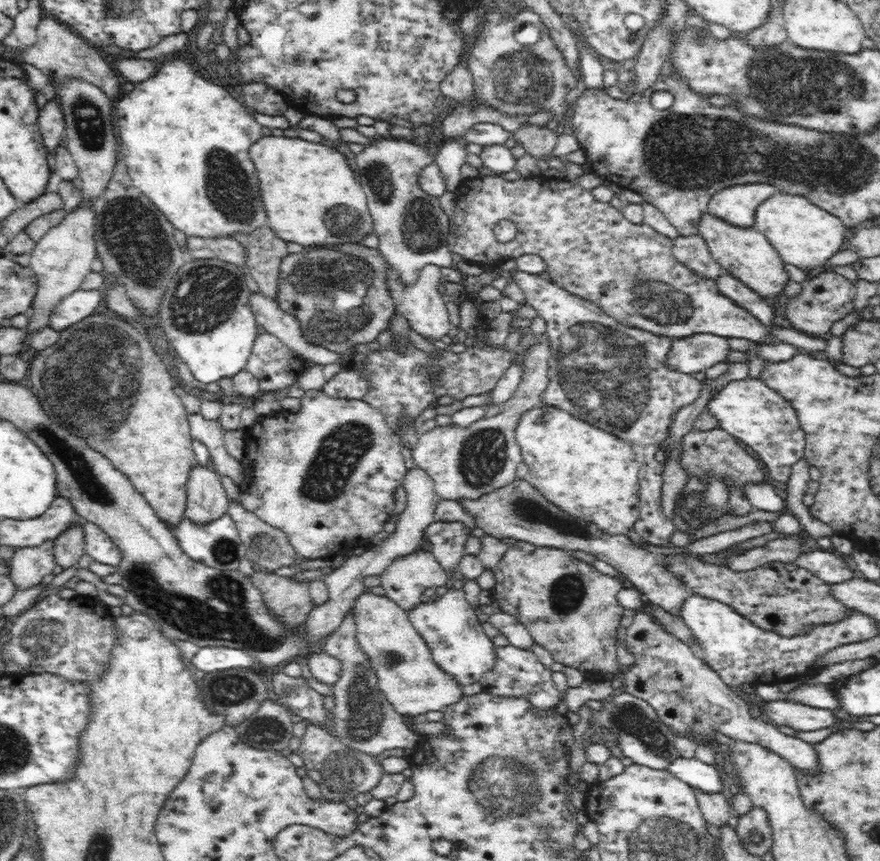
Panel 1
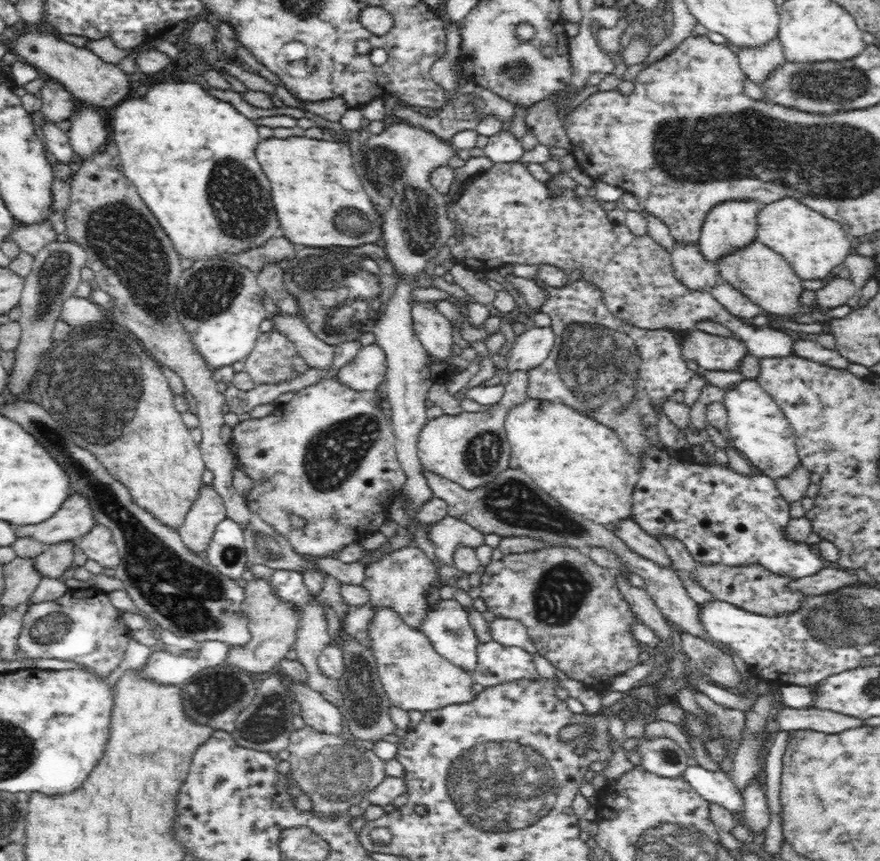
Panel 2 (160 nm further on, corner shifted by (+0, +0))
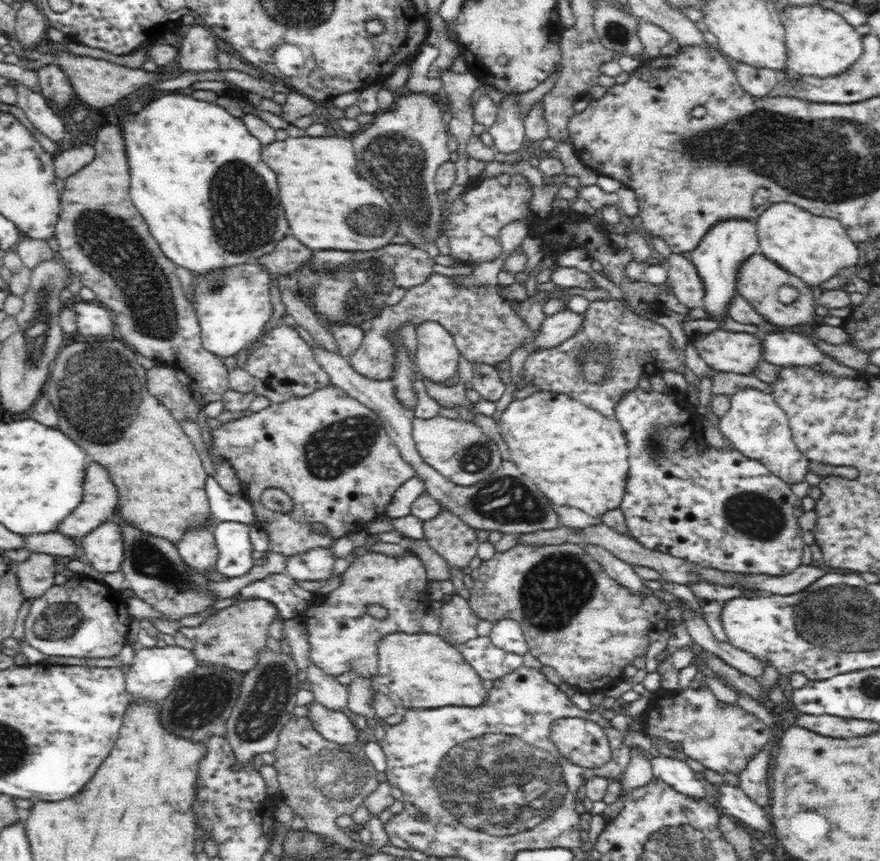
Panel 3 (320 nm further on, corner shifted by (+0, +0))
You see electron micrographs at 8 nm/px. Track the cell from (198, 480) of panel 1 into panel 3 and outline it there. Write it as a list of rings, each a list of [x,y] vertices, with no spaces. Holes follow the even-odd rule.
[[[211,526],[204,530],[188,530],[184,538],[177,544],[182,561],[192,572],[205,575],[215,570],[215,563],[218,560],[218,550],[215,546]]]

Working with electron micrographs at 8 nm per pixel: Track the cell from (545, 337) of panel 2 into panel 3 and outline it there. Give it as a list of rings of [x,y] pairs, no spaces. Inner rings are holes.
[[[568,308],[561,309],[553,316],[547,316],[538,333],[535,333],[533,345],[549,350],[574,336],[583,327],[583,314],[574,313]]]

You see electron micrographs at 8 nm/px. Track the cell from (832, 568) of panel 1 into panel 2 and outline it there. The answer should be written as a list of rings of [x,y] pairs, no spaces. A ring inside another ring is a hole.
[[[658,442],[656,448],[650,448],[636,466],[638,480],[633,490],[630,519],[661,544],[668,538],[680,541],[696,563],[722,563],[732,567],[756,564],[792,579],[809,577],[826,566],[826,560],[814,554],[805,541],[792,541],[787,536],[786,528],[792,520],[790,502],[782,496],[775,480],[767,473],[752,471],[750,474],[740,474],[728,464],[695,463],[689,455],[673,450],[662,442]]]

